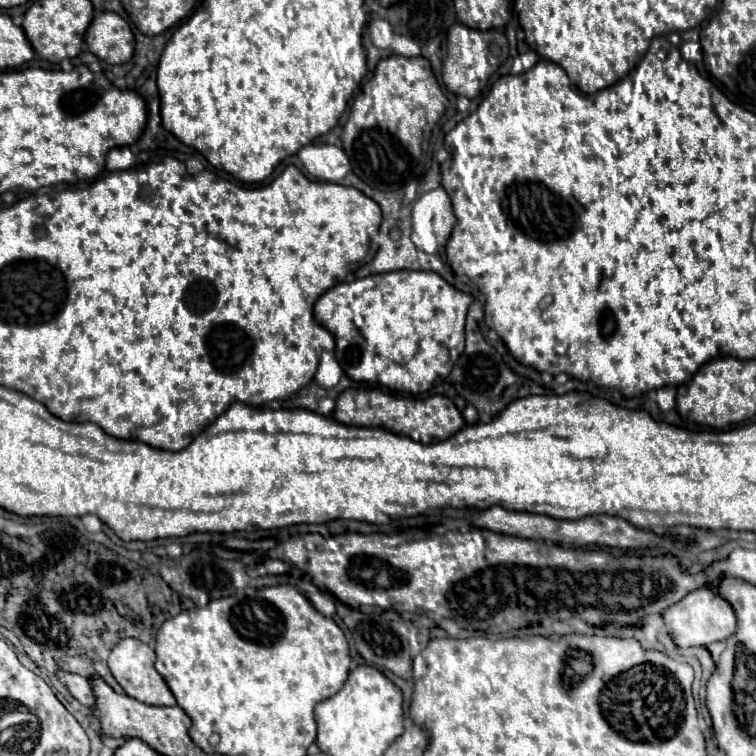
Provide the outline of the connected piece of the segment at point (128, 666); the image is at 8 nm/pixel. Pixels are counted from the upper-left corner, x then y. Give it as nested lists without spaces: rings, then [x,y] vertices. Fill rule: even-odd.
[[[126,637],[122,639],[110,653],[108,657],[108,667],[112,671],[112,675],[116,677],[116,681],[122,685],[122,689],[126,691],[126,695],[146,703],[146,705],[176,705],[176,699],[172,695],[172,691],[168,689],[166,681],[162,679],[162,675],[154,669],[154,649],[138,639]]]

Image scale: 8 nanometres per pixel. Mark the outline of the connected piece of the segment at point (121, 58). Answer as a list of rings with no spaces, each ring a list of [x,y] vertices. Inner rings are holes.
[[[96,13],[86,35],[86,47],[98,59],[118,65],[132,57],[134,53],[134,35],[130,25],[118,13]]]

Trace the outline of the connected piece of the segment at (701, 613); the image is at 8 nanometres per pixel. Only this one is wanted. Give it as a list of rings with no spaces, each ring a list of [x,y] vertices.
[[[714,579],[710,585],[698,587],[690,591],[680,603],[674,603],[664,611],[664,621],[672,629],[672,637],[678,647],[692,647],[692,645],[708,645],[712,641],[728,639],[732,631],[736,631],[736,613],[732,605],[718,595],[720,579]]]

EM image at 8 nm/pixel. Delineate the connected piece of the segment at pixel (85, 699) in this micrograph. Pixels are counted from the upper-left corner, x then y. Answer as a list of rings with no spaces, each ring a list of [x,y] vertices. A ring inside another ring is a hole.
[[[60,669],[54,675],[70,691],[70,695],[74,699],[78,699],[86,707],[92,707],[94,705],[94,695],[92,695],[92,689],[90,689],[90,683],[86,681],[86,677],[80,677],[80,675],[68,673],[68,671],[60,671]]]

